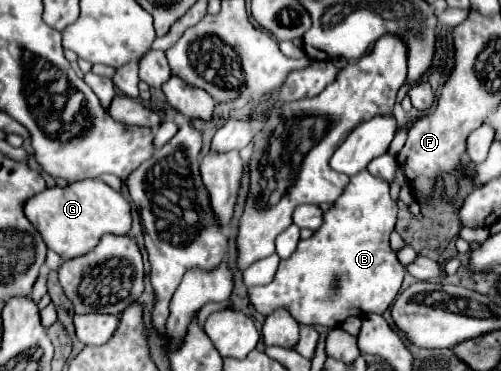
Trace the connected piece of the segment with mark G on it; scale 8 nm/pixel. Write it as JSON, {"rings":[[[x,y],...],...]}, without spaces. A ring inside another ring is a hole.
{"rings":[[[78,180],[64,188],[46,188],[24,202],[24,214],[42,234],[50,250],[66,258],[90,252],[102,234],[126,234],[130,230],[130,204],[102,180]]]}

